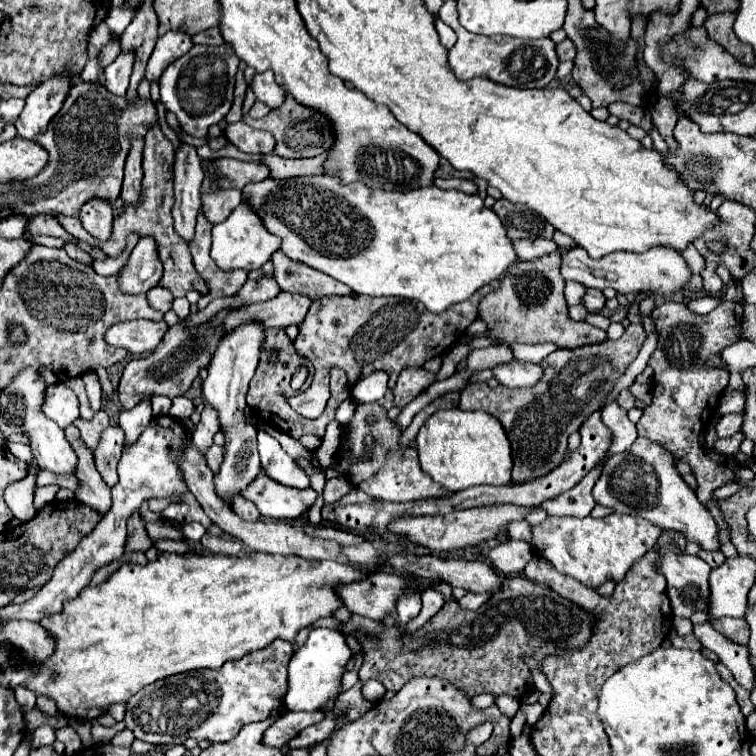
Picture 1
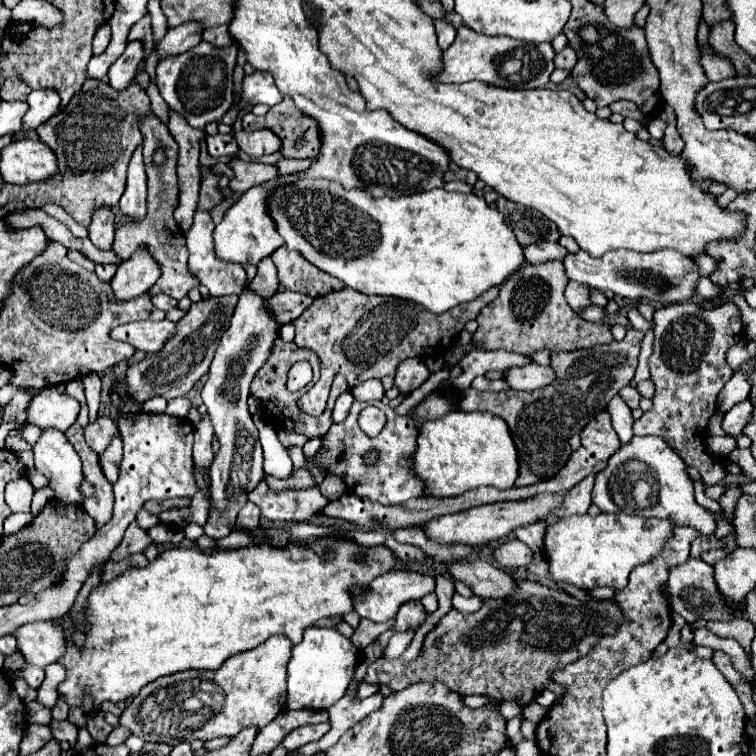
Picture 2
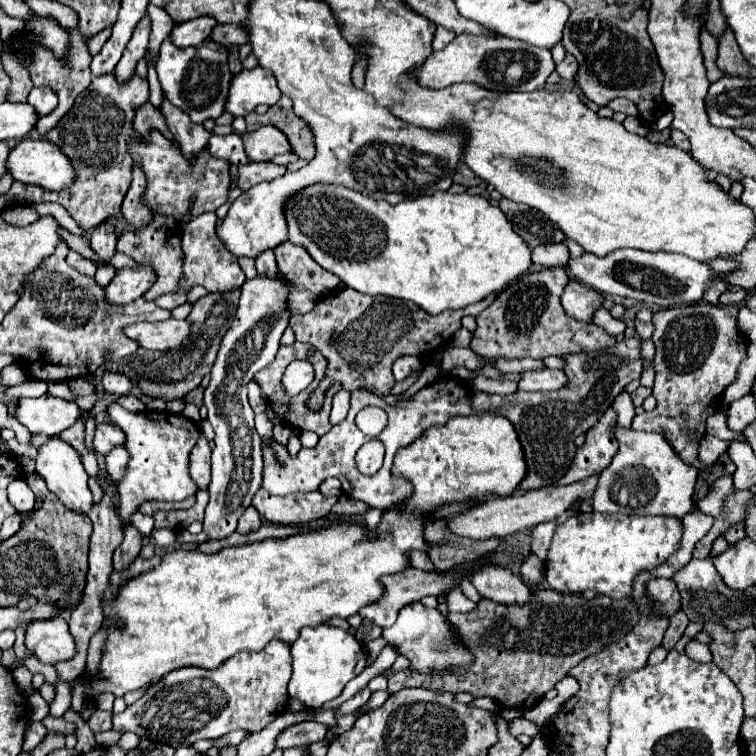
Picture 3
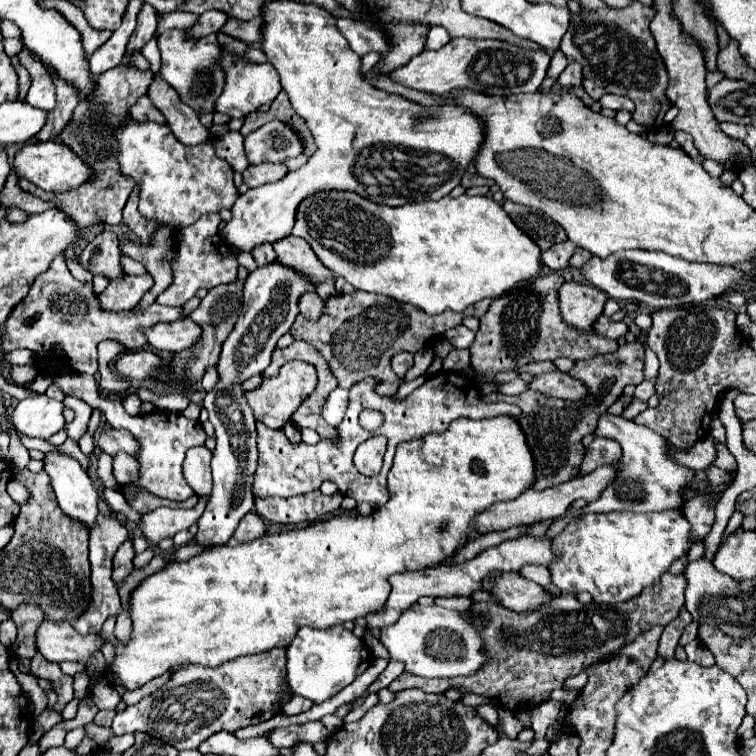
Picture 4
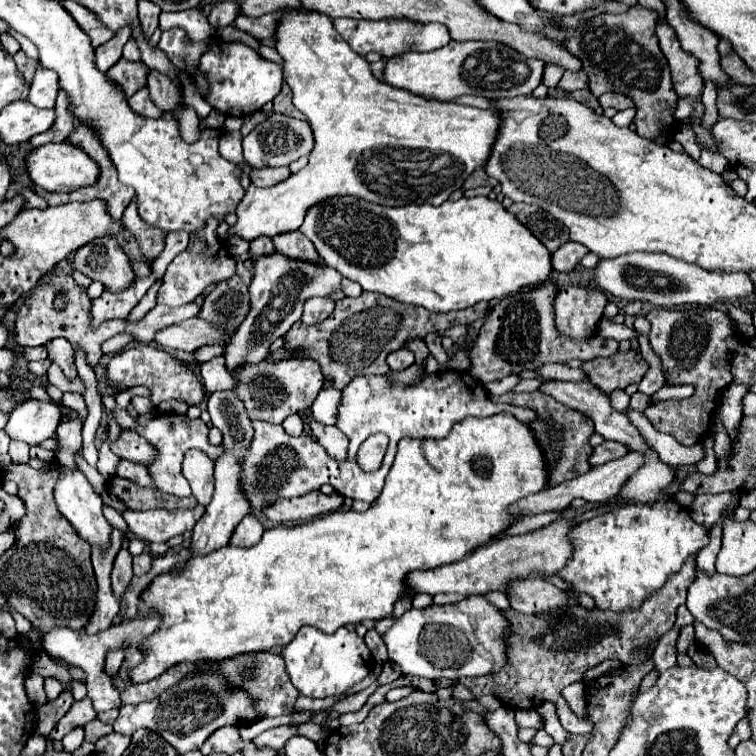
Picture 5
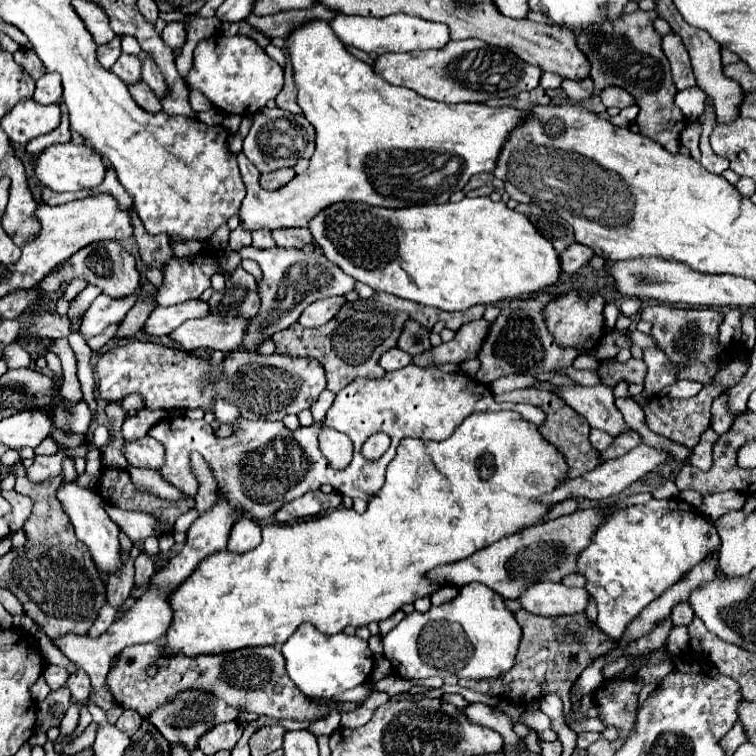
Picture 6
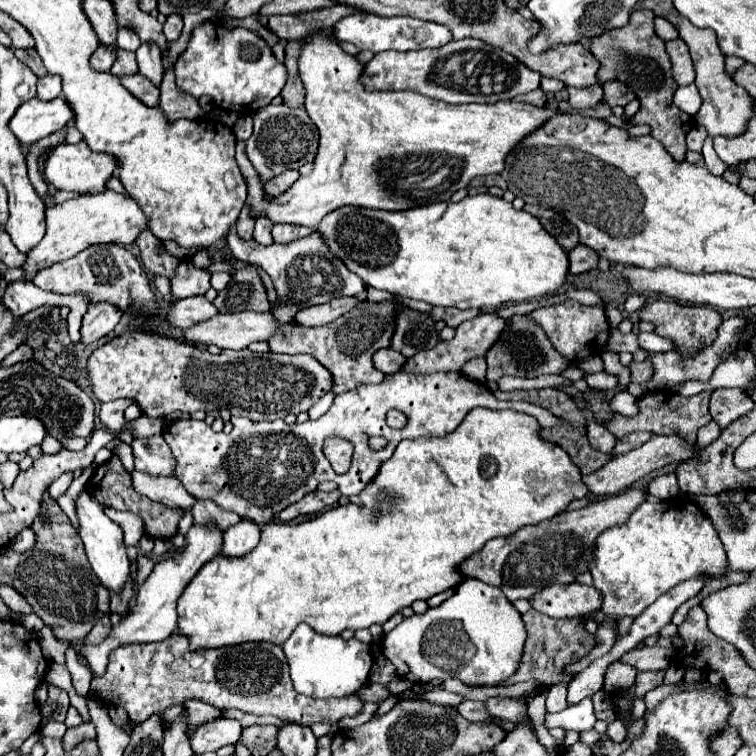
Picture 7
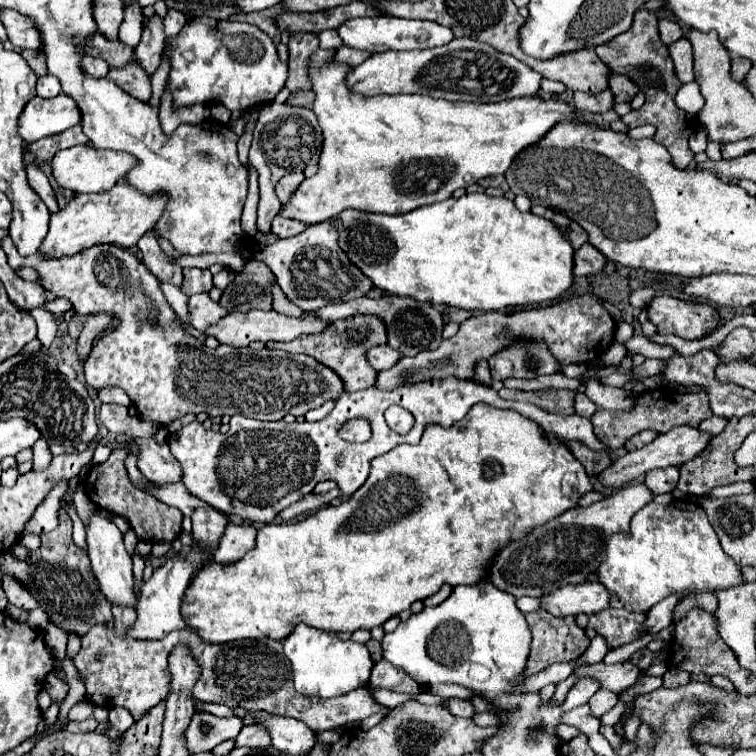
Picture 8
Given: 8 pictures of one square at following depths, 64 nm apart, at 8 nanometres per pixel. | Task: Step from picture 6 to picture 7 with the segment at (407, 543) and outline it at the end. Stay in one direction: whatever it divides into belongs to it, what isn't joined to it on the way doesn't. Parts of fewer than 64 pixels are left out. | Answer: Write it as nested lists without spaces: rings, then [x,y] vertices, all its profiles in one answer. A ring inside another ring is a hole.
[[[474,408],[472,412],[468,412],[462,424],[448,436],[430,436],[430,438],[416,438],[416,440],[400,442],[392,458],[382,462],[374,480],[360,492],[362,506],[358,504],[334,506],[322,512],[320,516],[314,516],[300,524],[284,524],[284,522],[264,524],[262,534],[260,534],[260,544],[252,552],[248,552],[242,558],[216,556],[208,564],[204,564],[178,600],[178,614],[180,614],[178,632],[184,632],[184,636],[190,638],[192,648],[220,648],[228,644],[260,642],[260,640],[284,644],[284,640],[288,640],[294,628],[302,622],[306,622],[320,634],[340,634],[344,630],[360,630],[360,628],[370,628],[372,624],[384,624],[390,616],[394,616],[402,608],[412,606],[414,600],[428,600],[430,596],[446,588],[454,588],[462,584],[466,580],[466,574],[460,570],[462,562],[468,560],[468,556],[476,554],[480,548],[484,548],[488,540],[496,536],[502,536],[502,538],[512,536],[516,530],[528,524],[540,524],[564,512],[572,500],[584,498],[586,494],[588,494],[588,486],[582,482],[580,468],[570,460],[570,456],[558,444],[552,444],[540,438],[540,424],[532,416],[520,414],[516,410],[498,412],[490,408]]]

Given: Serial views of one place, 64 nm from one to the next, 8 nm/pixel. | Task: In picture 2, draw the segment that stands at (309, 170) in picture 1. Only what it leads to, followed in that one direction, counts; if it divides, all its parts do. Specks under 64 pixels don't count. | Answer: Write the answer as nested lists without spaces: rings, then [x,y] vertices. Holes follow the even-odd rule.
[[[286,158],[286,160],[280,160],[276,166],[278,166],[280,174],[294,174],[294,172],[306,170],[310,164],[312,164],[312,160],[292,160],[292,158]]]

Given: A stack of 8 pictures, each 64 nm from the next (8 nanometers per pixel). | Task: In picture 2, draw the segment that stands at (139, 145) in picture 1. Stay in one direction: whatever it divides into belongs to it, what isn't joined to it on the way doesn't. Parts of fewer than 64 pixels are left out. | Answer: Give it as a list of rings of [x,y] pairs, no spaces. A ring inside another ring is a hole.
[[[136,148],[128,166],[128,188],[120,200],[120,210],[130,220],[144,220],[146,216],[146,172],[142,160],[142,148]]]

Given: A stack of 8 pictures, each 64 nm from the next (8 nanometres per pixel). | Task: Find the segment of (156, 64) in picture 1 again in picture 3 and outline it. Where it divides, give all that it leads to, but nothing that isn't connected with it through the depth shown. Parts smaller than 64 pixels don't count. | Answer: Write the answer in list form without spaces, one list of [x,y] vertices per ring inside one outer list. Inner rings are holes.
[[[200,16],[196,20],[188,20],[188,22],[182,22],[178,24],[174,30],[172,30],[172,40],[176,42],[176,46],[196,46],[200,44],[204,38],[210,36],[210,32],[214,30],[218,22],[212,18],[212,16]]]

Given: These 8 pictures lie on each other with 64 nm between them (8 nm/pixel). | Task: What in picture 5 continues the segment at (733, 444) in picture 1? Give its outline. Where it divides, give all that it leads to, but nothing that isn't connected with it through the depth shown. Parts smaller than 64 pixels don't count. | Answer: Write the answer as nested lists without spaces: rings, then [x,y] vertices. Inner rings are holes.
[[[626,408],[624,412],[626,412],[628,420],[638,428],[638,432],[646,440],[646,444],[658,454],[658,458],[662,462],[666,462],[670,466],[690,466],[704,458],[704,450],[700,444],[686,448],[686,446],[678,444],[672,436],[666,436],[666,434],[660,434],[658,430],[654,430],[654,426],[644,416],[644,412],[638,412],[632,408]]]

